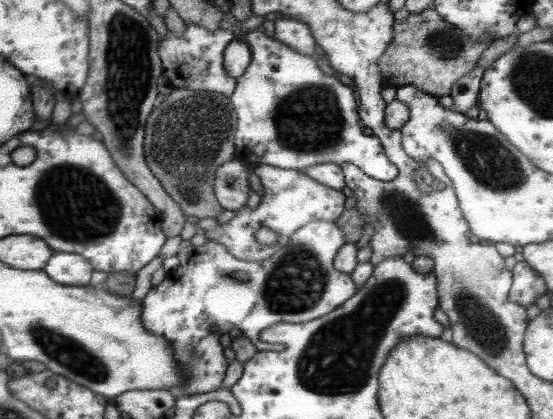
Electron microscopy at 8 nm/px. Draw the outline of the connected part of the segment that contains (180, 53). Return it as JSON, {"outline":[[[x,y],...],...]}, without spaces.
{"outline":[[[185,24],[185,26],[180,36],[167,32],[166,38],[161,41],[161,64],[165,67],[165,71],[161,72],[161,78],[174,89],[186,88],[231,95],[236,88],[237,80],[225,73],[223,52],[235,36],[227,29],[218,28],[215,32],[209,32],[197,24]]]}

